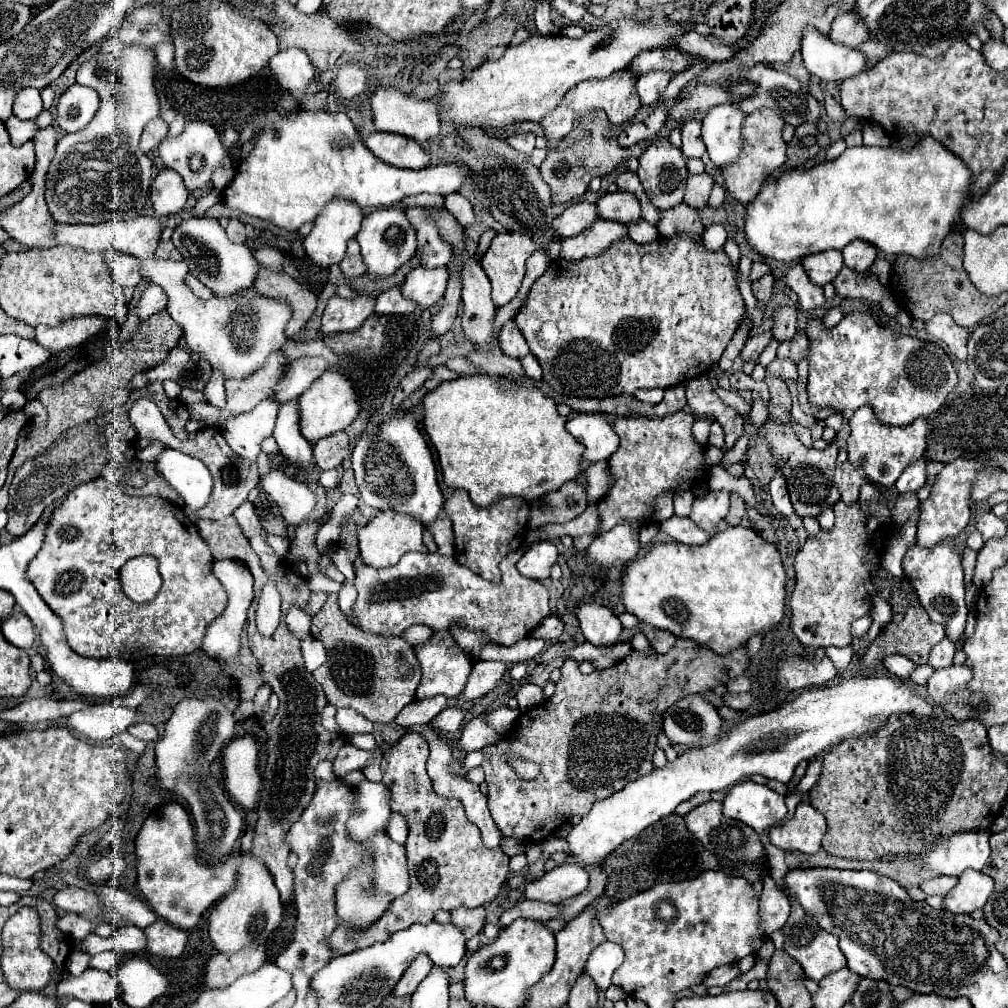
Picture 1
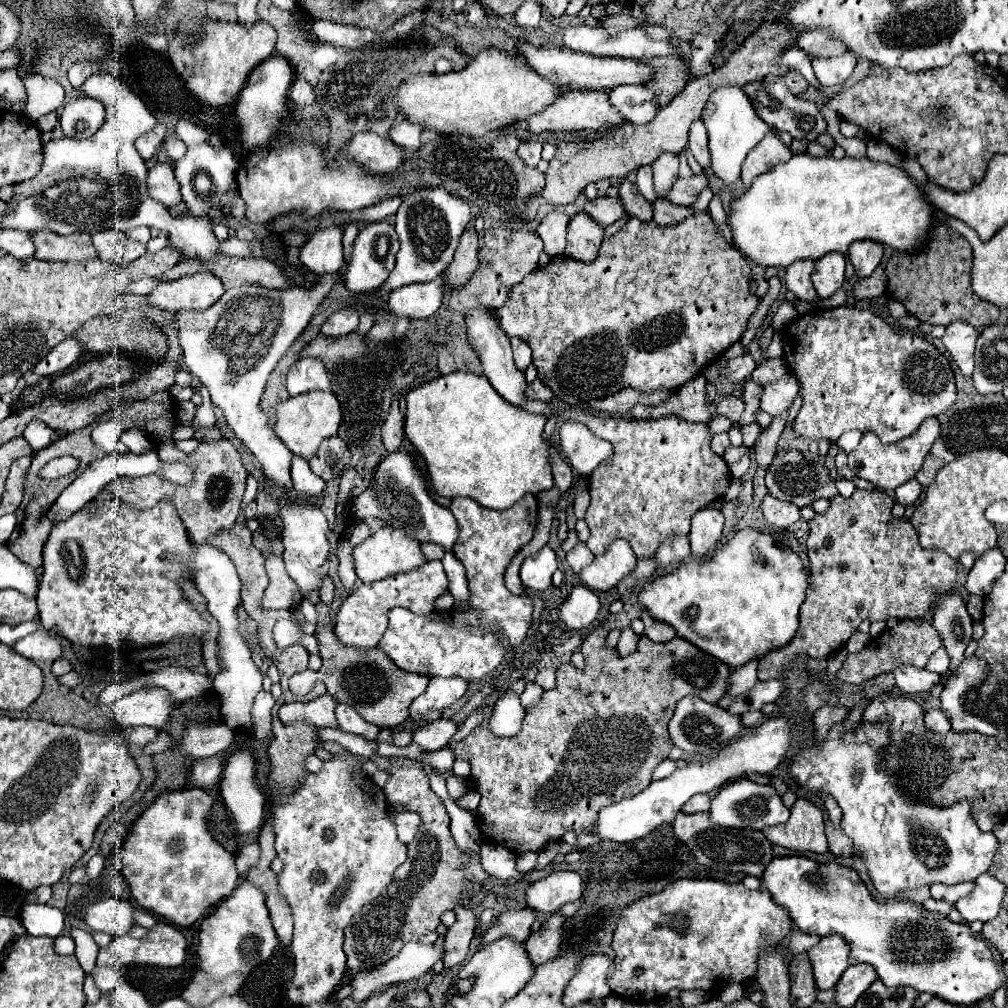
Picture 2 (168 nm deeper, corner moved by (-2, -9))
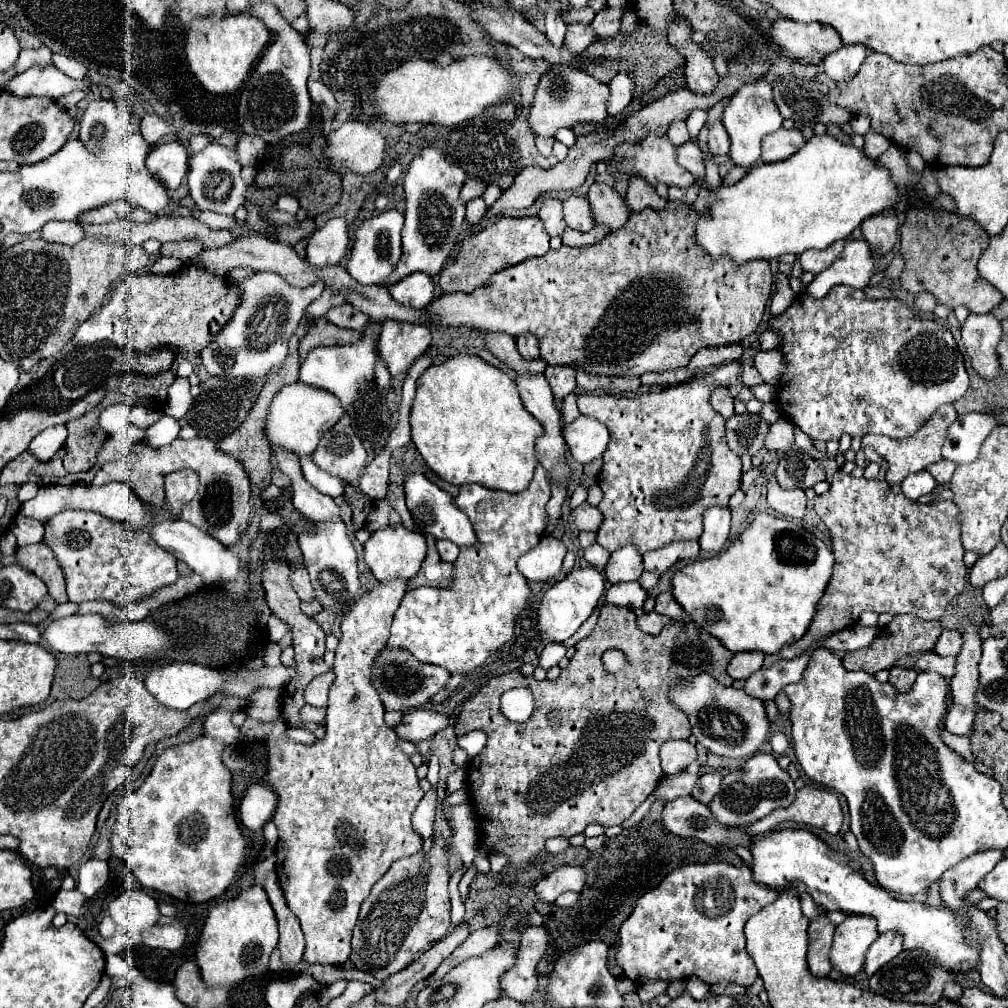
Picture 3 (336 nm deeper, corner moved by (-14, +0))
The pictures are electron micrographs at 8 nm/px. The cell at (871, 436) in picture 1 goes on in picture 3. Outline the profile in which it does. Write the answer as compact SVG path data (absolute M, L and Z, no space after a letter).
M946 404L946 406L942 406L942 408L938 408L936 410L936 414L924 424L924 428L920 430L920 432L916 432L914 436L910 436L910 438L906 438L906 440L892 440L892 438L888 438L888 436L872 436L872 434L868 434L868 436L864 436L862 438L862 448L860 448L860 452L856 454L856 464L858 466L862 466L862 468L866 468L866 458L864 458L864 454L862 454L862 450L866 448L866 446L870 446L870 448L874 448L876 450L876 454L878 456L882 456L886 462L888 462L888 470L886 470L886 482L890 482L890 484L900 484L908 474L914 474L914 472L920 472L920 470L926 470L930 464L934 464L934 462L938 462L942 456L940 456L940 450L942 450L942 444L944 444L944 438L946 438L946 432L948 432L948 426L956 420L956 410L954 410L954 406L952 404Z

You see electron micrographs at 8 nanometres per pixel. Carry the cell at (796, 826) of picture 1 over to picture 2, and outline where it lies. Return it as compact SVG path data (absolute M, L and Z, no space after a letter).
M798 799L790 809L790 819L762 831L774 845L792 849L796 853L826 853L828 843L824 837L824 815L806 799Z

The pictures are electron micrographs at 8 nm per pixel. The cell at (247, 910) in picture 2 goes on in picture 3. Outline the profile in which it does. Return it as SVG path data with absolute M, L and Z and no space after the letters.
M252 886L236 898L214 906L202 928L196 948L196 964L206 986L234 986L244 978L260 976L268 970L270 952L278 944L278 924L262 886Z

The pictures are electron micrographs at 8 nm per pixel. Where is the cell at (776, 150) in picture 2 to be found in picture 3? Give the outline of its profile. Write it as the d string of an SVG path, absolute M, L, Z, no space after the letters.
M780 128L772 134L768 134L762 142L762 162L780 162L790 158L792 154L796 154L800 150L800 146L804 146L804 136L800 130L792 128Z

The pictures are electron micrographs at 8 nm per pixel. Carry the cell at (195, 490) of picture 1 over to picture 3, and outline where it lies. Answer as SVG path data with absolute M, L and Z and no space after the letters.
M162 414L160 420L156 420L152 426L148 426L146 444L150 444L152 448L168 446L172 440L178 438L178 432L180 432L180 424L172 416Z

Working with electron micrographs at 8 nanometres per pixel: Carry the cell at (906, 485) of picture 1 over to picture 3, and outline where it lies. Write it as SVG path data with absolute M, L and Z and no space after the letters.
M922 470L922 472L916 472L916 474L910 474L902 484L902 492L908 500L918 500L920 496L926 496L934 490L936 486L936 480L932 478L930 472Z

